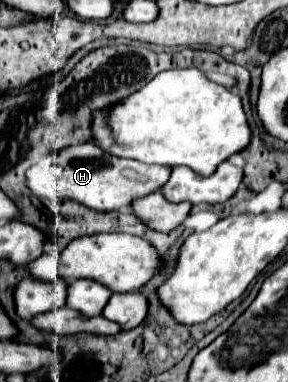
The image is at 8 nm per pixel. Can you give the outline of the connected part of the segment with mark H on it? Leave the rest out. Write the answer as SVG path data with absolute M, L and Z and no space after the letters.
M84 142L84 144L76 144L76 146L68 146L64 150L60 150L54 160L42 160L38 164L34 164L30 170L28 170L28 186L34 194L38 196L60 196L60 198L72 198L92 210L98 210L98 212L122 212L122 210L128 210L138 198L144 198L156 190L160 190L166 180L170 178L170 166L146 166L142 162L136 162L136 160L130 160L130 158L120 158L120 156L114 156L110 152L104 152L102 148L98 148L96 144L92 142Z

